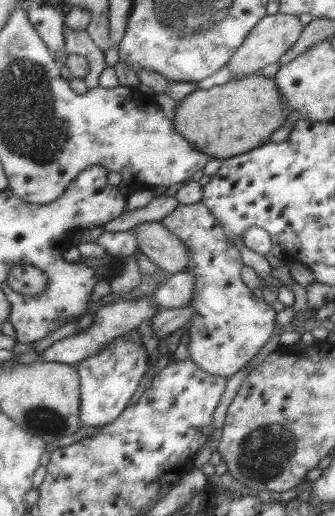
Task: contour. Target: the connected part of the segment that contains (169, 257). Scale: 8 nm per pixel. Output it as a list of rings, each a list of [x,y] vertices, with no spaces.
[[[160,221],[143,223],[132,230],[136,235],[137,250],[148,256],[160,270],[174,273],[186,266],[190,251]]]

